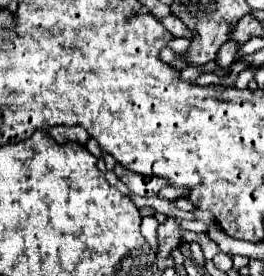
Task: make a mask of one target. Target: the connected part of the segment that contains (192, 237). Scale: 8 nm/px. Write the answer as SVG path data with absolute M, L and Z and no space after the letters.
M184 232L184 240L186 242L200 242L200 248L202 248L202 252L204 252L204 256L210 260L210 258L214 258L220 250L218 250L218 246L216 246L216 242L214 240L210 240L210 236L206 236L206 234L194 234L194 232Z

